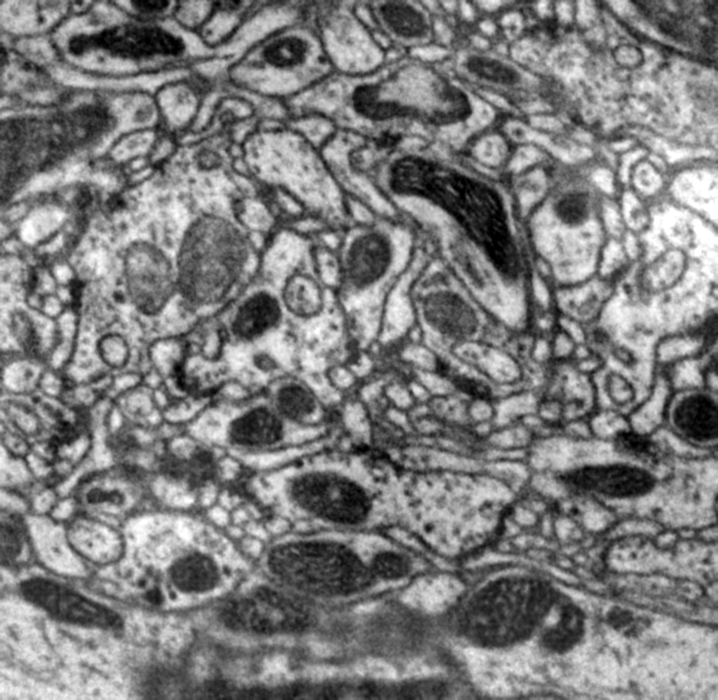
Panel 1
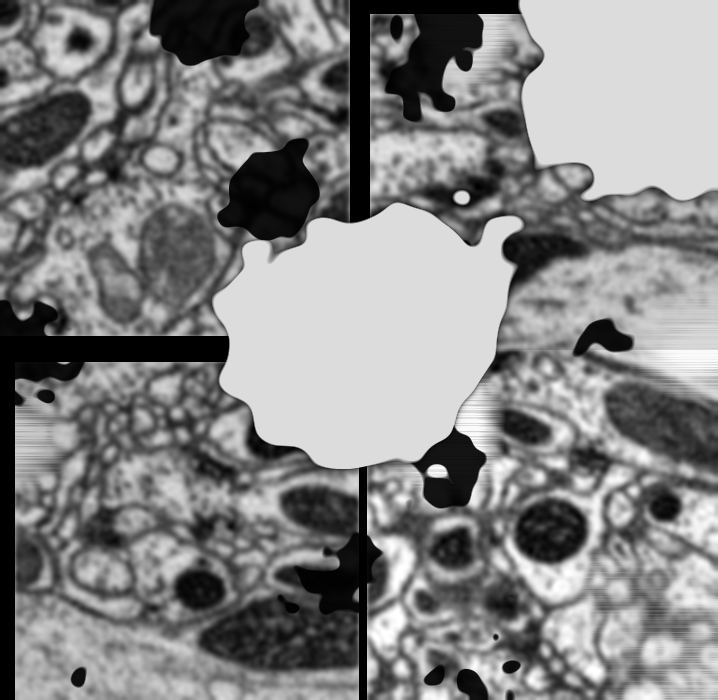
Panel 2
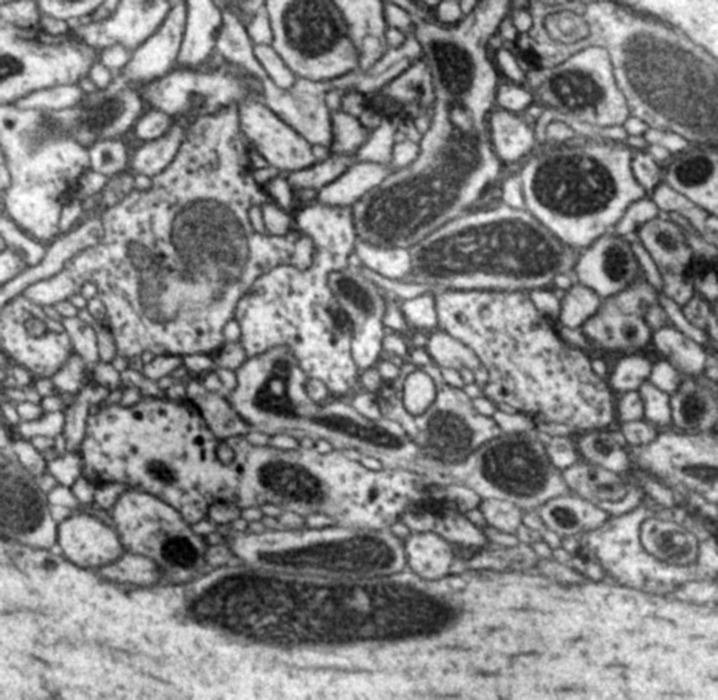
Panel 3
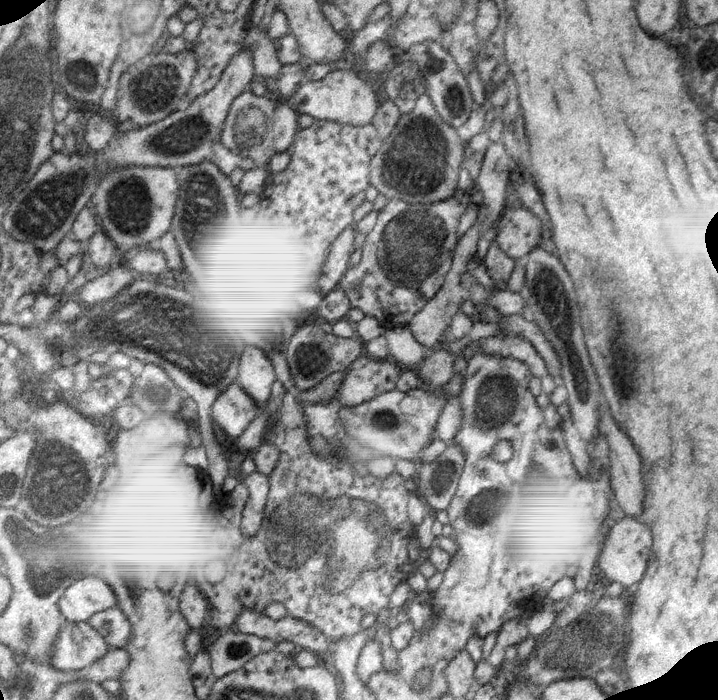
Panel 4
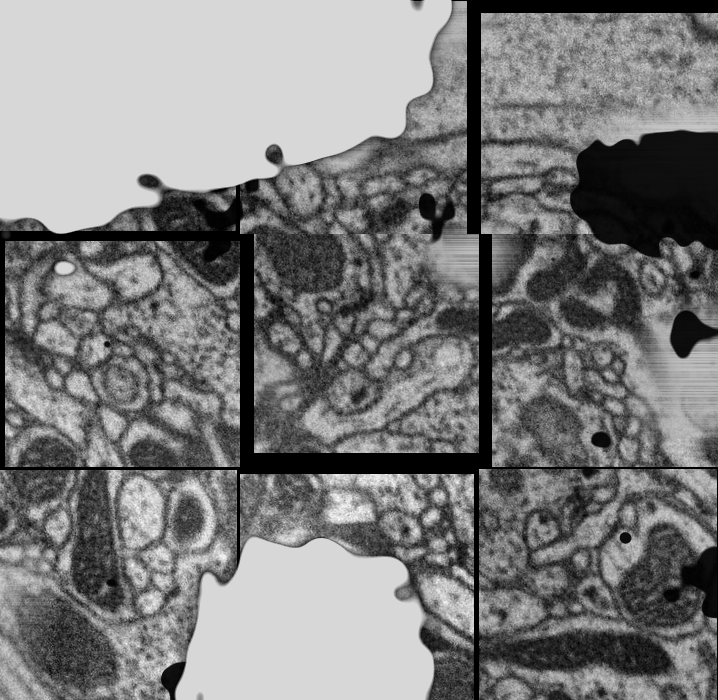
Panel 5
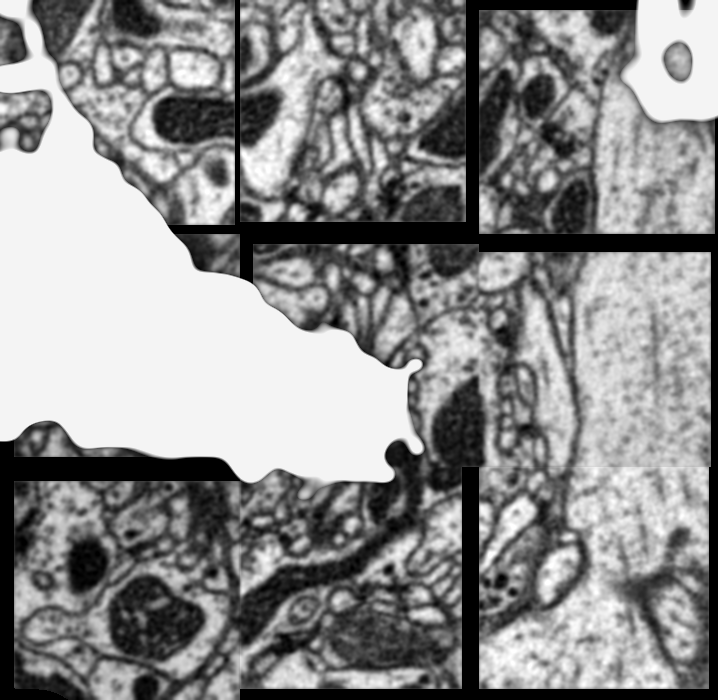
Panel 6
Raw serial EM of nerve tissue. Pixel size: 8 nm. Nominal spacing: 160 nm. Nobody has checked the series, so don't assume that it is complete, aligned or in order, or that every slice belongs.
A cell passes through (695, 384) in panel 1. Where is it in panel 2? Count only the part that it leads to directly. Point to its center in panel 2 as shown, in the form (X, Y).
(649, 695)

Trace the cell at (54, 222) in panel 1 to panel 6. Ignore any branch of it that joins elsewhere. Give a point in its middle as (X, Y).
(159, 616)

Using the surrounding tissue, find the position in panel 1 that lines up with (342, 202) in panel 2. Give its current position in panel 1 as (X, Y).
(380, 215)

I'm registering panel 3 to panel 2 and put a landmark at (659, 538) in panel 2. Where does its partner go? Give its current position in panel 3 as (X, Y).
(682, 210)

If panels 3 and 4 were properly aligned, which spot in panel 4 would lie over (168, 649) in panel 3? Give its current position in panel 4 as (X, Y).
(701, 445)

